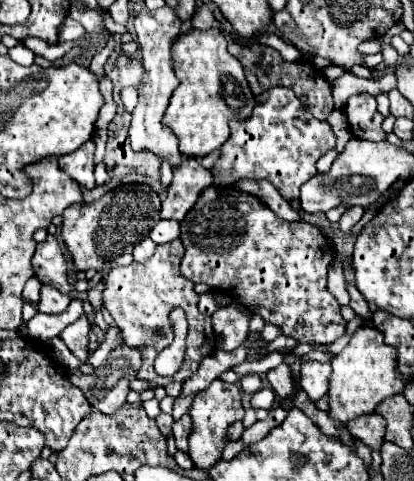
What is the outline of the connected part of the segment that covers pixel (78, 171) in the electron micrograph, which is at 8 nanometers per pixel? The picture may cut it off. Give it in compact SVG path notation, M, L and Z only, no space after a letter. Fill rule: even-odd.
M92 139L86 141L76 151L58 157L58 163L60 163L60 169L76 179L80 185L84 185L86 189L92 189L96 183L94 183L94 153L95 143Z

